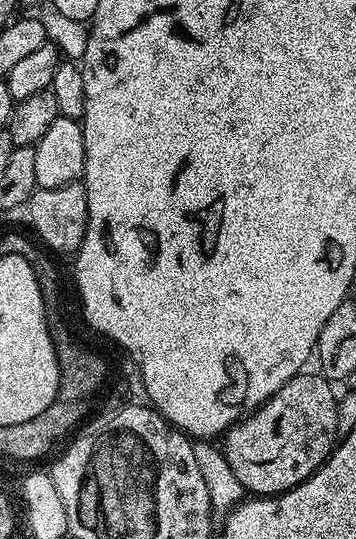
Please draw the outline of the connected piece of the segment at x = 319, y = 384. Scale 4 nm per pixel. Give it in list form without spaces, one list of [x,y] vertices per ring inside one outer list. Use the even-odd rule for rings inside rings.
[[[297,375],[279,393],[272,395],[263,406],[257,408],[251,415],[245,416],[234,423],[223,436],[223,452],[227,463],[231,465],[231,473],[241,482],[246,492],[257,497],[281,495],[305,482],[313,476],[328,461],[333,454],[333,448],[339,442],[337,432],[337,402],[338,396],[333,395],[334,384],[324,375]]]

